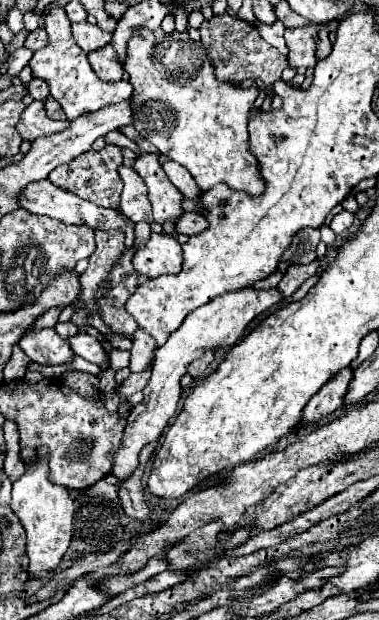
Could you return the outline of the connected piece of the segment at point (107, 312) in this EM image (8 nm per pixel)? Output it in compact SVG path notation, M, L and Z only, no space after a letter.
M125 248L123 256L113 264L107 282L99 288L99 314L101 320L115 332L123 336L131 336L137 330L135 320L125 310L125 302L135 292L139 284L139 274L135 272L131 258L135 248Z

